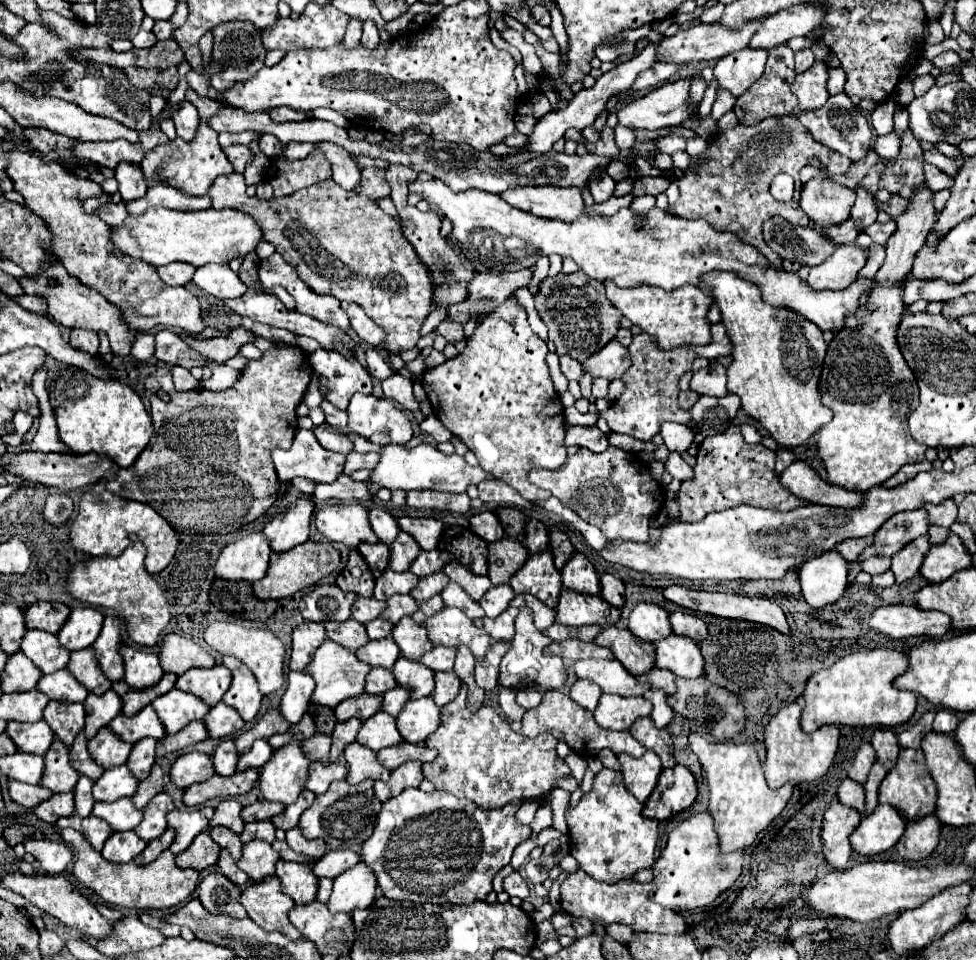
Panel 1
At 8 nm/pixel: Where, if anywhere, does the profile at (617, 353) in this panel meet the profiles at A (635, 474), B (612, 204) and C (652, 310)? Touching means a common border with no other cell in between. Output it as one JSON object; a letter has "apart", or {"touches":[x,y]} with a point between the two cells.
{"A":"apart","B":"apart","C":"apart"}

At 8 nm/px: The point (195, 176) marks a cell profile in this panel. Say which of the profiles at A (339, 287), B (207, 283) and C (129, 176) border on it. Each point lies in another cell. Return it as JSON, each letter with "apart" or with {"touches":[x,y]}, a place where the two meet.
{"A":{"touches":[216,178]},"B":"apart","C":{"touches":[143,173]}}

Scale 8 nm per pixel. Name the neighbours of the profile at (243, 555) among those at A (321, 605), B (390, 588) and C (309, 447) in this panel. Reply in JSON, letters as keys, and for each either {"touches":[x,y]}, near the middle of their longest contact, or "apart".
{"A":"apart","B":"apart","C":"apart"}

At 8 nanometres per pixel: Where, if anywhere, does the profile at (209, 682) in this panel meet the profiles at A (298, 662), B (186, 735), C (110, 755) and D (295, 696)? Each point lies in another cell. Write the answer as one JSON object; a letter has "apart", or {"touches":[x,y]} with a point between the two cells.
{"A":"apart","B":"apart","C":"apart","D":"apart"}

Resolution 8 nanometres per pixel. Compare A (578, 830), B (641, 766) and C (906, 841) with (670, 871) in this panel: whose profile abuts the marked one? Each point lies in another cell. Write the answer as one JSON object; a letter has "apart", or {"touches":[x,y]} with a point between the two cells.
{"A":{"touches":[654,860]},"B":"apart","C":"apart"}

